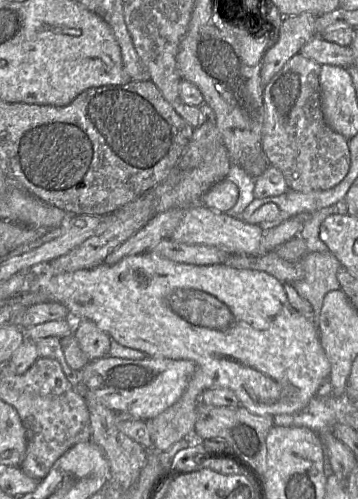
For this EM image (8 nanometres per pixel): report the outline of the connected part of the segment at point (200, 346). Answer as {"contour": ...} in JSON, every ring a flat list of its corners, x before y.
{"contour":[[148,251,139,255,125,257,114,265,103,263,92,269,77,270,70,273,55,273,49,263,39,264,31,267,28,271,28,290,34,293,43,293,47,296,49,302,64,305,70,311,72,320,86,319,94,322,100,330,110,336,111,340,115,340,125,347,142,351,149,357,174,360,185,359,195,363,196,370,179,400,157,417,146,421,154,450,158,452,166,451,174,443,185,437,192,436,197,418,197,409,200,404,200,396,207,389,228,388,232,390,236,394,240,406,254,415,275,416,278,414,294,414,307,406,309,401,318,394,319,388,328,380,330,375,330,363,321,346,316,322,295,310,289,304,283,283,265,272,237,269,226,263,207,266,177,263]]}

